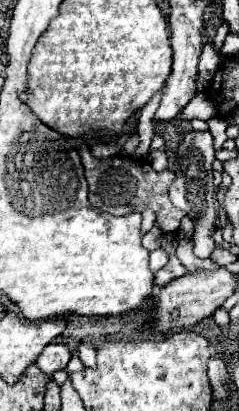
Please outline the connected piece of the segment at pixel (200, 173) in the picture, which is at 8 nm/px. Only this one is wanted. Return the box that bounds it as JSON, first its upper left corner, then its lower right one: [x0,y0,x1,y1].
[170,130,218,258]

